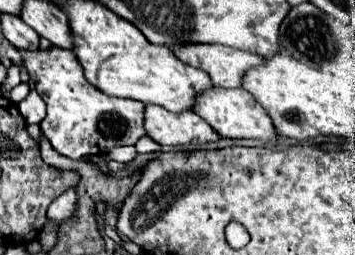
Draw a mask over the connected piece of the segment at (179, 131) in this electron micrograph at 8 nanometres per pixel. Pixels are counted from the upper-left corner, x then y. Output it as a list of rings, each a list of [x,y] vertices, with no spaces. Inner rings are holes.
[[[146,105],[146,135],[162,147],[176,147],[196,141],[200,145],[218,141],[220,135],[194,111],[170,113],[156,105]]]

